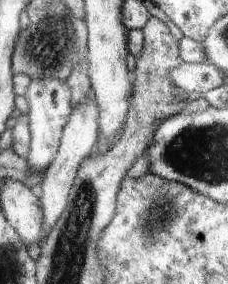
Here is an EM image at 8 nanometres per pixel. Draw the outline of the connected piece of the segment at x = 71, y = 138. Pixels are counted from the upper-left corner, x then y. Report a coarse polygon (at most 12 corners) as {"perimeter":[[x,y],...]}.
{"perimeter":[[93,93],[73,108],[38,195],[43,233],[67,207],[80,163],[97,143]]}

